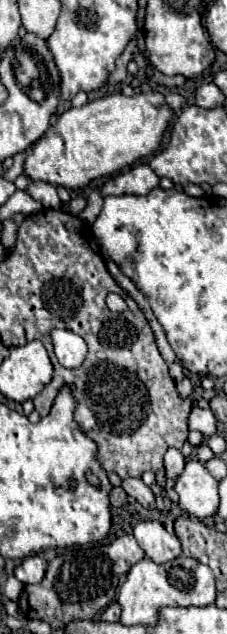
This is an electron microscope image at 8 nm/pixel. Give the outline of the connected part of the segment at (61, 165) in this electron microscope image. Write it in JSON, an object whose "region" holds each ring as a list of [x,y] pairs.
{"region":[[[116,93],[82,107],[72,107],[58,115],[44,137],[24,151],[24,175],[34,183],[44,181],[64,189],[86,187],[92,179],[118,173],[154,153],[160,147],[170,117],[172,109],[160,93],[138,93],[134,97]]]}

